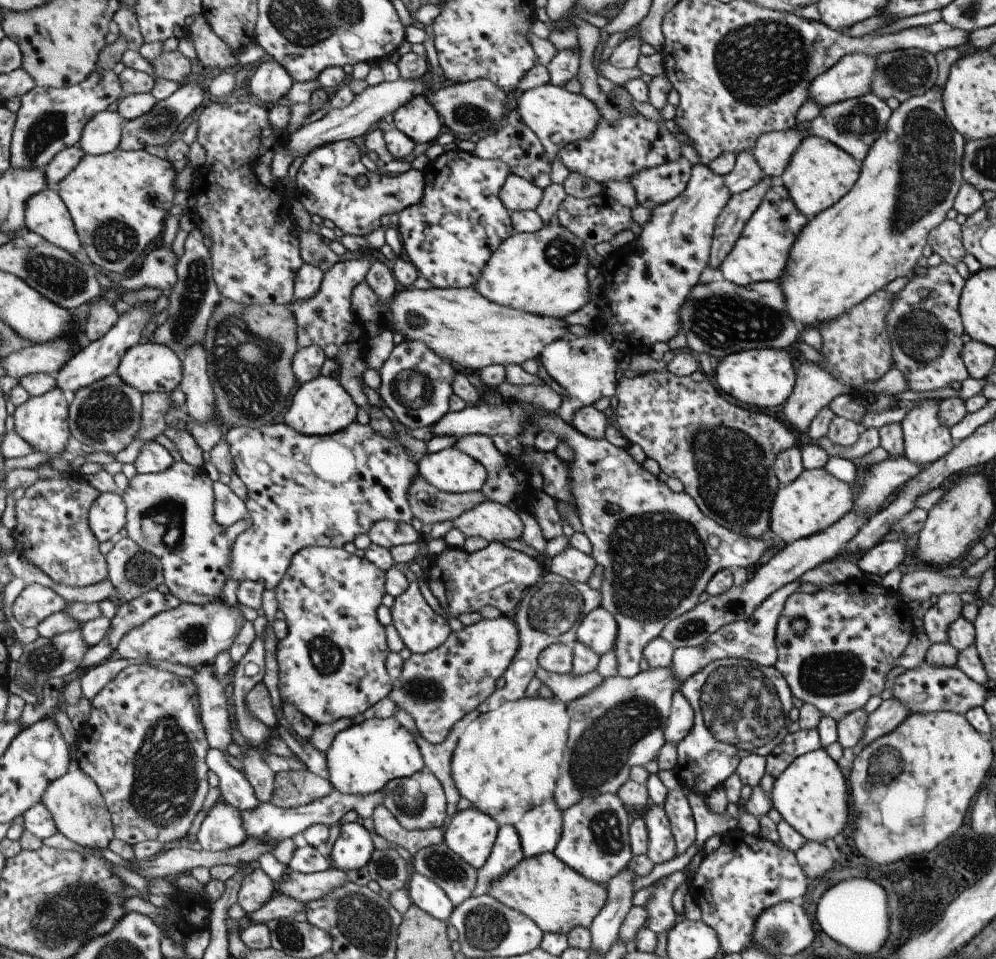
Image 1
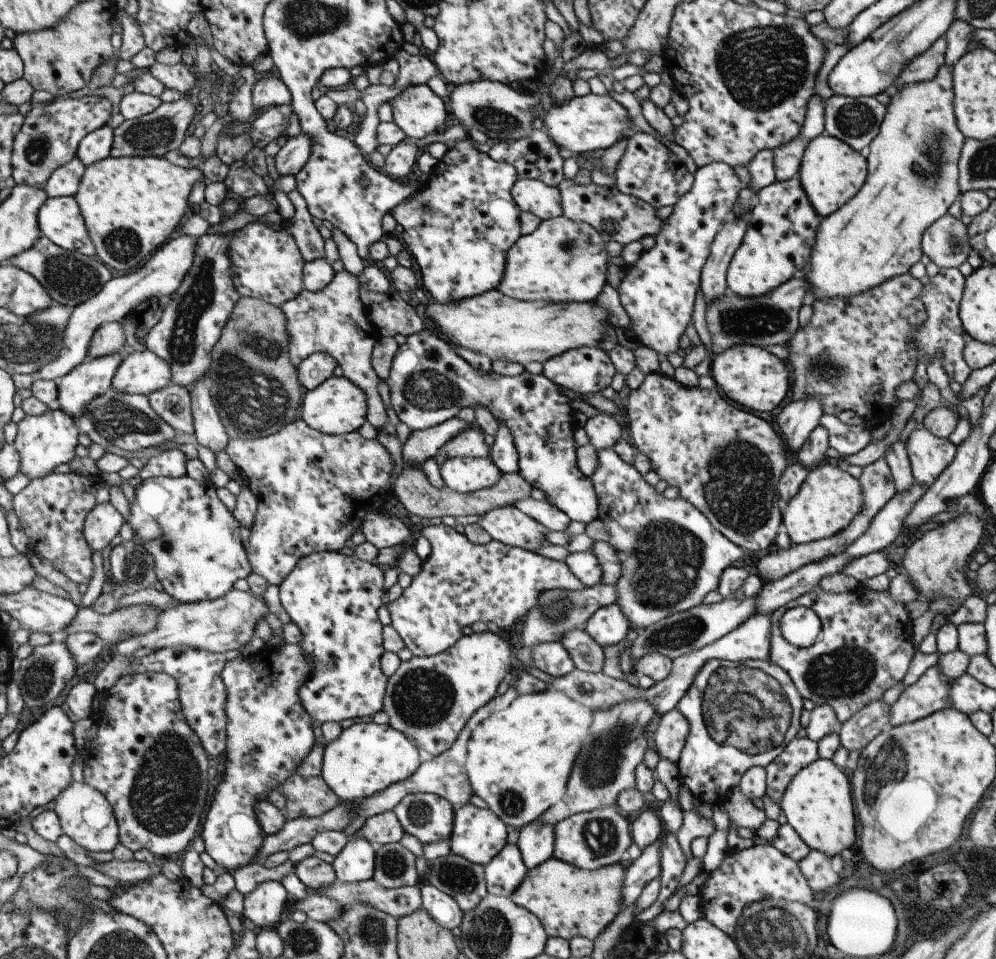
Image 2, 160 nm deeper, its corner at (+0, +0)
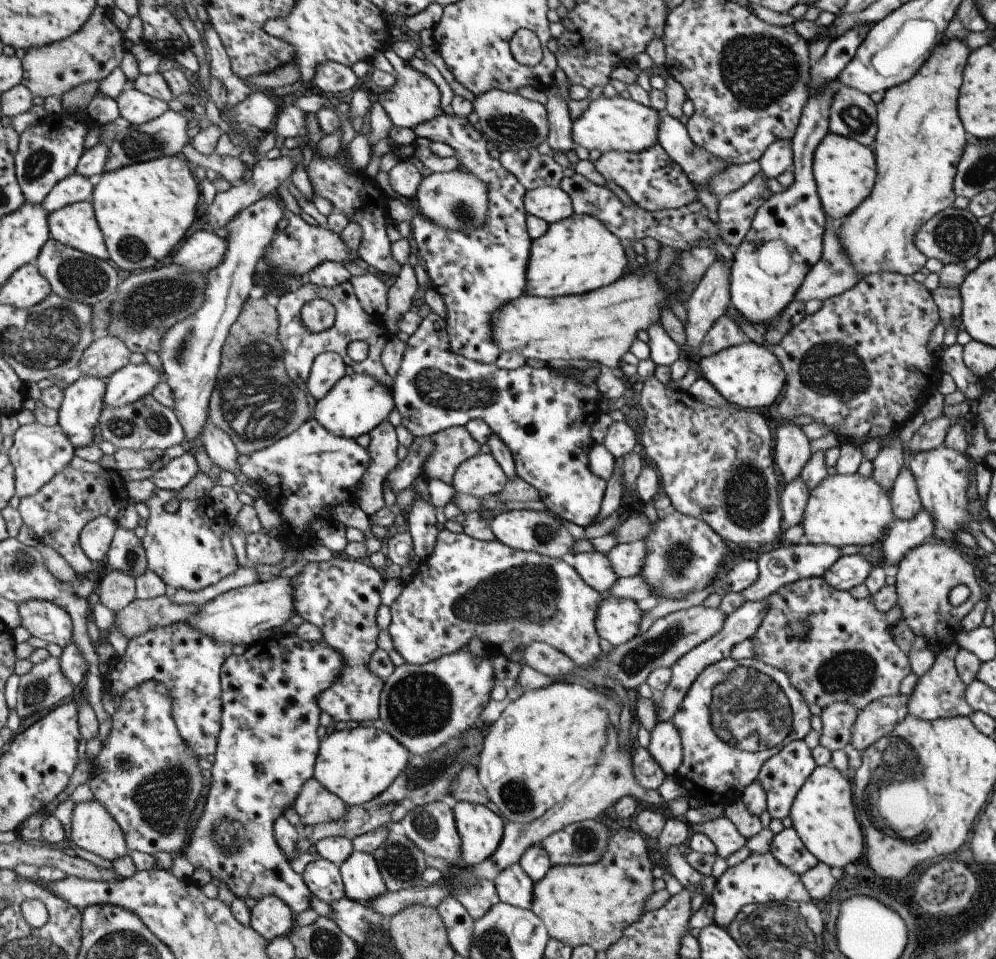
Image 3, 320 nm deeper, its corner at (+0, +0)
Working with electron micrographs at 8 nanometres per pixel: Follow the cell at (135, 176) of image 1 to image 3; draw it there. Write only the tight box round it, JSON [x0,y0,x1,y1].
[93,155,201,273]

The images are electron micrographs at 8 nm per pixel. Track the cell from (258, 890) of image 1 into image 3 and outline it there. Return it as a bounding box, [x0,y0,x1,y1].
[251,895,296,942]

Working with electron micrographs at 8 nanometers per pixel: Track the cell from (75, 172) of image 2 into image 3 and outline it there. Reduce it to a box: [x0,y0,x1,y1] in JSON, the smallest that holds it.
[42,172,95,216]

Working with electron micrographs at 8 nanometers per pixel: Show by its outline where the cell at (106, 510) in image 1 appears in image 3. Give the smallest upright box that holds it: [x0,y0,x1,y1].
[81,516,117,562]

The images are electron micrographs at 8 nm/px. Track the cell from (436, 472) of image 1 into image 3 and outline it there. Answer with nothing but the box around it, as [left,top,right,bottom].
[454,453,510,499]

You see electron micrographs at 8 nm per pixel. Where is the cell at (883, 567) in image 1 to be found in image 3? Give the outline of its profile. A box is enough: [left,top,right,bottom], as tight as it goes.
[820,554,873,591]

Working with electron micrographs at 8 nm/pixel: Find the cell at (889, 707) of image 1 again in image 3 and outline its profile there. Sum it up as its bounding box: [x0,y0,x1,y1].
[906,643,973,721]

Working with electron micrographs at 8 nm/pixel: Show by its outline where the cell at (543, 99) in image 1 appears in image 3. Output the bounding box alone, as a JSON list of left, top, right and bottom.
[572,96,659,153]

